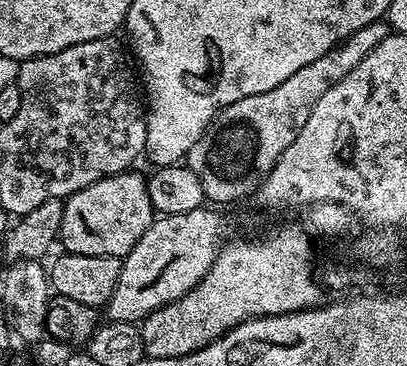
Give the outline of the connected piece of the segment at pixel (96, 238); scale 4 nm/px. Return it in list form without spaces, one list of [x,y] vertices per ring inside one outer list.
[[[128,170],[101,178],[93,182],[93,186],[85,186],[85,190],[77,190],[63,200],[61,228],[58,243],[63,244],[64,253],[89,254],[90,256],[127,256],[133,246],[149,230],[157,213],[147,189],[147,176],[138,176],[135,170]]]

